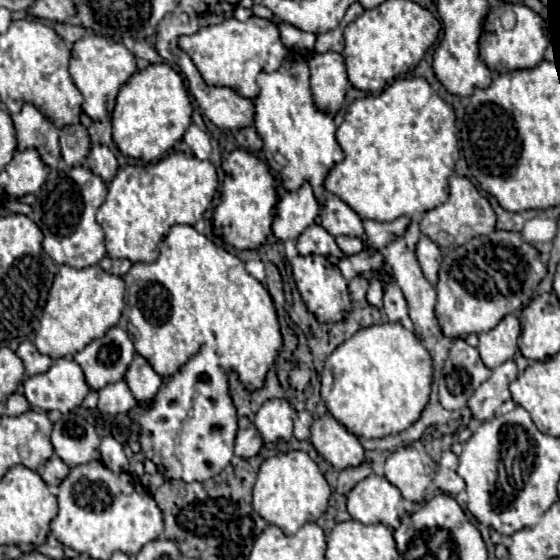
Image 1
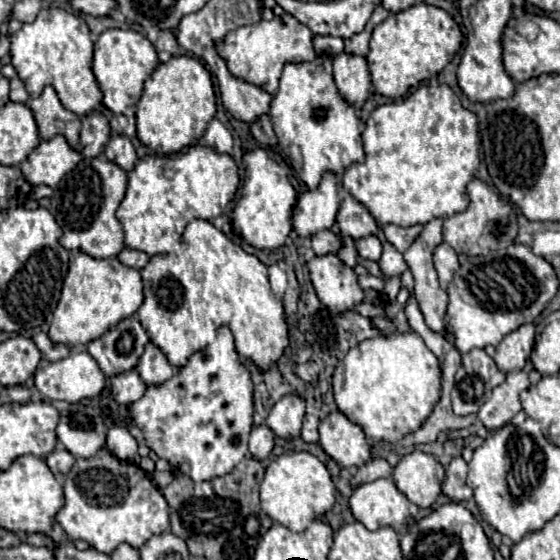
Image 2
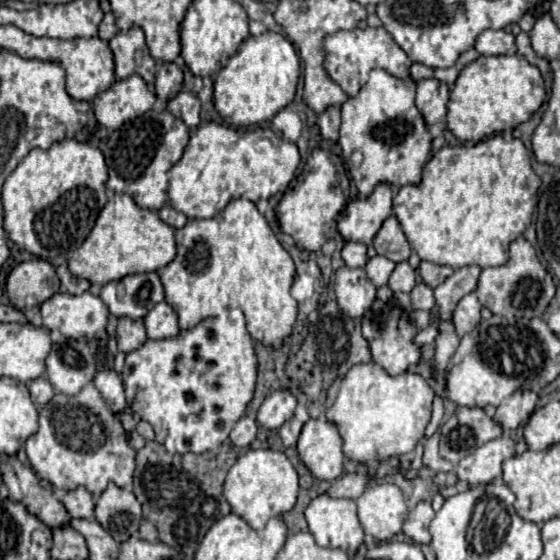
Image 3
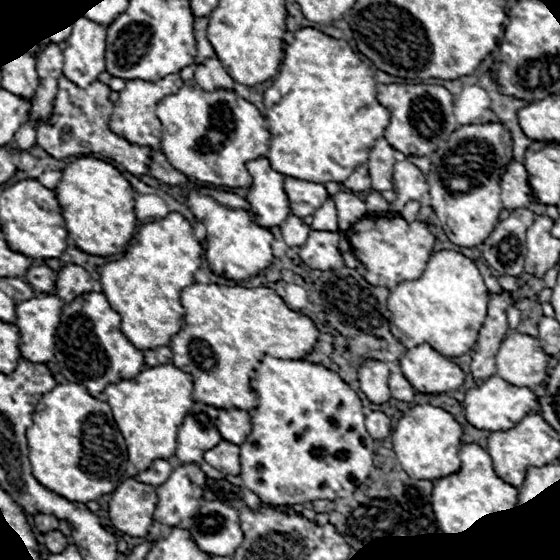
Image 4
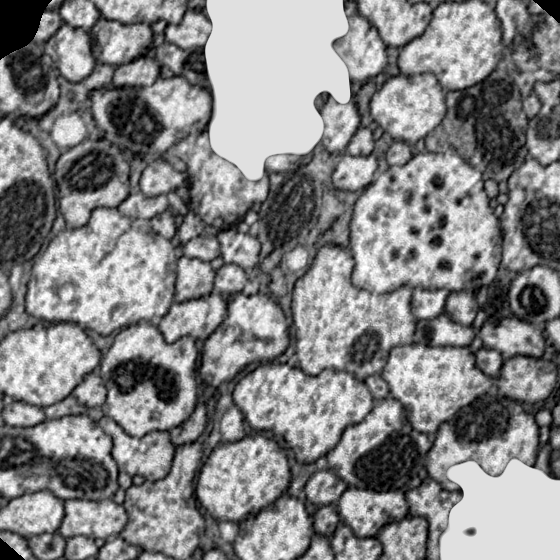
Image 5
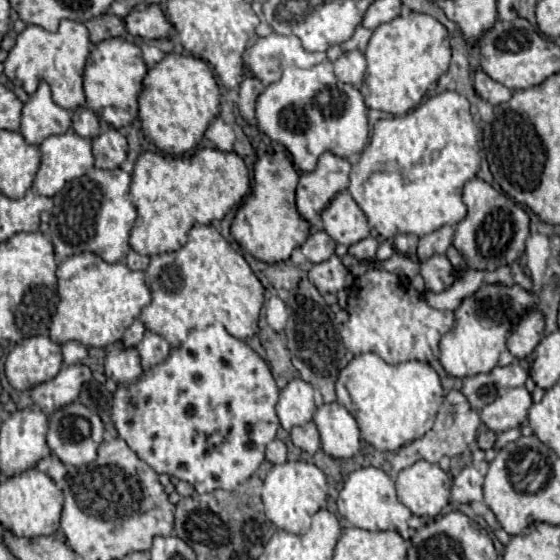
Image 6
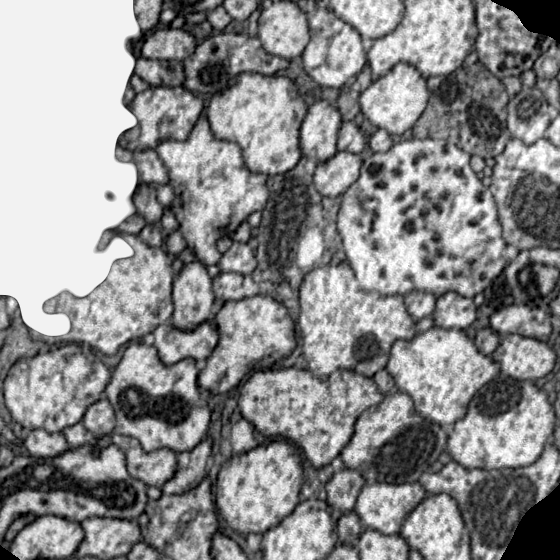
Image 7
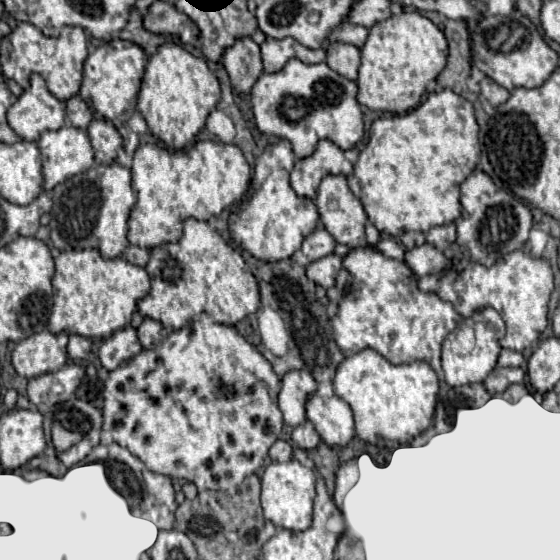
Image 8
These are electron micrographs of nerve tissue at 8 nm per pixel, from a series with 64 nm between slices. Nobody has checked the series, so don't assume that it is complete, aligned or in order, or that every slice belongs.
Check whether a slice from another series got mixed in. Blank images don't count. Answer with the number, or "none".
none

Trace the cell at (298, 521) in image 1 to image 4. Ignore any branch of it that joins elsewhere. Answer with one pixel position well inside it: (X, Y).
(426, 439)

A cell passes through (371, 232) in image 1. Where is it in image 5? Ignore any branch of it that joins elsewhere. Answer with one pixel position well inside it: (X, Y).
(164, 223)

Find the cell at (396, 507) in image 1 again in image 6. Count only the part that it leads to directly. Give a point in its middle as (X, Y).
(368, 499)

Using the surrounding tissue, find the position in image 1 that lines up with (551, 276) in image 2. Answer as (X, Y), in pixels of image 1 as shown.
(535, 264)

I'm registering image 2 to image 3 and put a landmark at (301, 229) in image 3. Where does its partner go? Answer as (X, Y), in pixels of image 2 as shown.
(261, 231)

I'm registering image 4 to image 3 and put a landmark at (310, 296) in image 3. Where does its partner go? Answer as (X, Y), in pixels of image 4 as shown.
(305, 293)

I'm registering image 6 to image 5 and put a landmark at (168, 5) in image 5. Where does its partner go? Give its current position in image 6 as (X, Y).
(545, 415)

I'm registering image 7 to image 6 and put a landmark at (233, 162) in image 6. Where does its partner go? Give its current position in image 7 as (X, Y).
(250, 404)

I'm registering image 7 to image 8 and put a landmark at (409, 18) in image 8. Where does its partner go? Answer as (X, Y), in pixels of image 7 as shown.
(23, 419)

